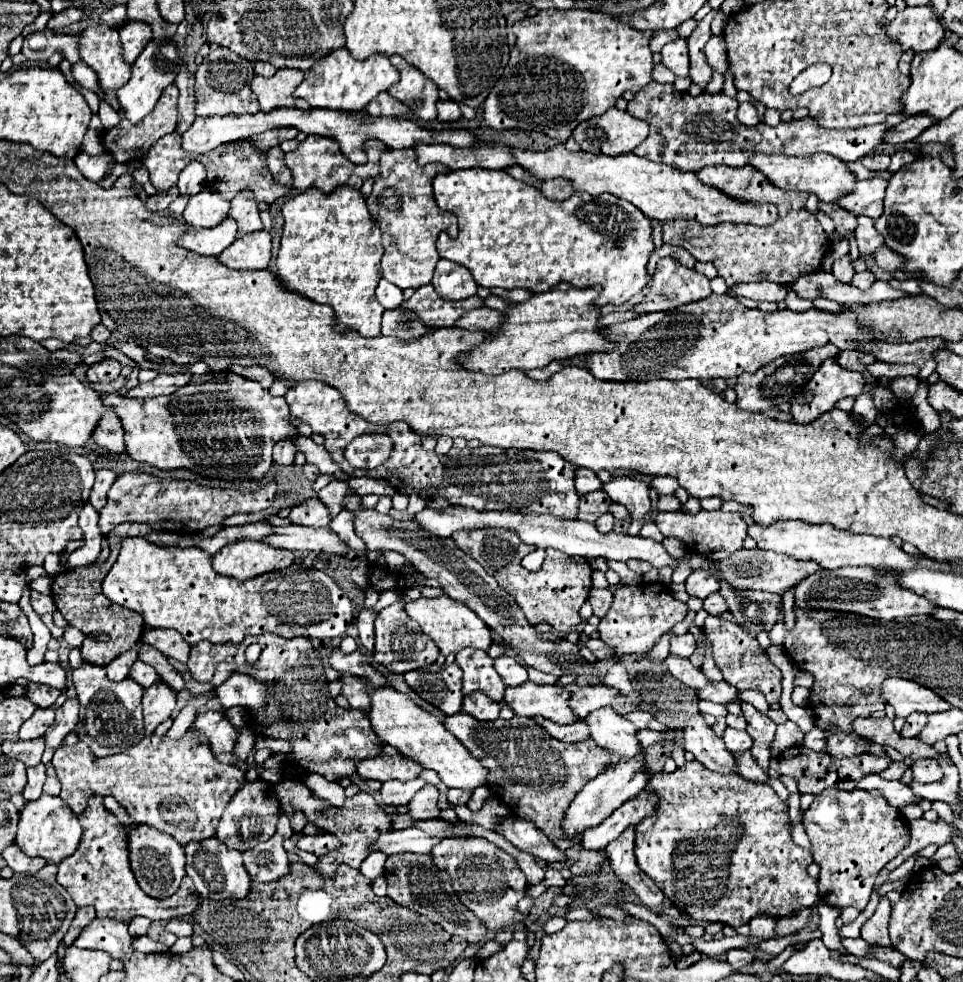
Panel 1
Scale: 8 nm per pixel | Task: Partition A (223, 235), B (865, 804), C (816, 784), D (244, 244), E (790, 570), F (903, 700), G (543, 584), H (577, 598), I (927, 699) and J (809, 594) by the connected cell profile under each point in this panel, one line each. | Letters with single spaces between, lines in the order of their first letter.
A
B
C
D
E
F I
G H
J

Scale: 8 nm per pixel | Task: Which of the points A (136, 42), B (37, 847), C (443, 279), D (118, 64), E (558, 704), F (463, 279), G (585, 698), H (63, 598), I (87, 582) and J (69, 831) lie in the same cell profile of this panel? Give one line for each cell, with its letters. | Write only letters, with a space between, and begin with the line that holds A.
A
B J
C F
D
E
G
H I

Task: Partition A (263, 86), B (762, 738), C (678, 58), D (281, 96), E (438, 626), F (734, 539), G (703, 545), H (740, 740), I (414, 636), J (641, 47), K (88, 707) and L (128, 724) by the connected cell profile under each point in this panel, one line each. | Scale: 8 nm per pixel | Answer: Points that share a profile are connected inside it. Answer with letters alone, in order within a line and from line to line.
A D
B
C
E
F G
H
I
J
K L

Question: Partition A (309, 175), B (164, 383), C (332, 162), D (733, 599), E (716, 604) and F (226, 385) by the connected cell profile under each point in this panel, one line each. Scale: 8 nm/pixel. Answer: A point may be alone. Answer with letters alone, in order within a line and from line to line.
A C
B
D
E
F

